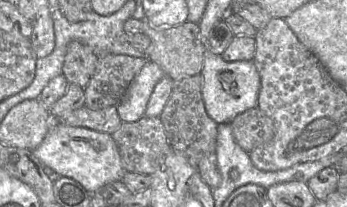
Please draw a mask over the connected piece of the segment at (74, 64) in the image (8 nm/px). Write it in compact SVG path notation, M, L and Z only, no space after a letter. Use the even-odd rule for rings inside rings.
M72 41L67 47L63 75L68 83L85 89L95 72L97 61L98 57L91 47L79 41Z

